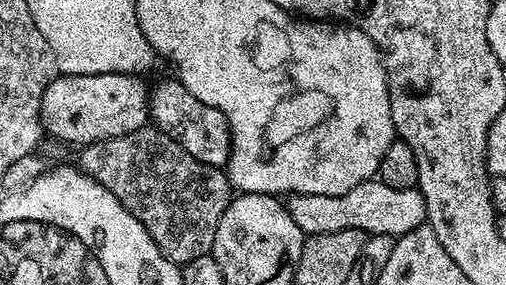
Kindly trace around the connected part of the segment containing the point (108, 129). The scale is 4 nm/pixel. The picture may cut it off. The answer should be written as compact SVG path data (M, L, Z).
M65 73L55 79L42 91L40 104L40 124L43 132L68 145L83 147L95 145L101 141L109 141L118 135L130 135L130 131L138 131L149 124L148 112L149 86L143 85L141 78L126 73L103 73L102 75L74 75Z

